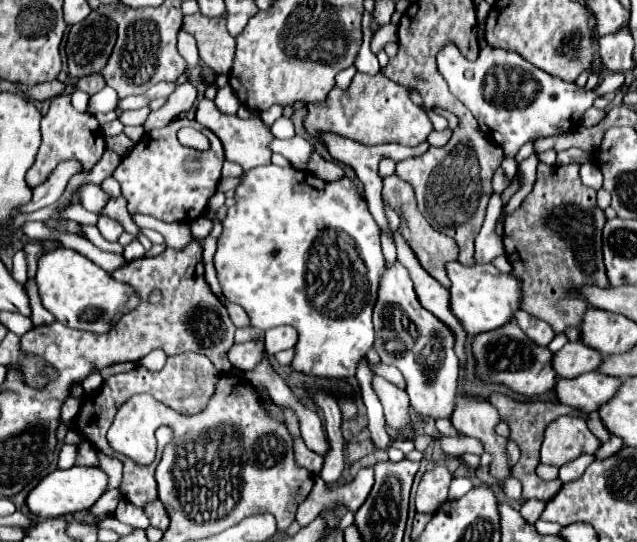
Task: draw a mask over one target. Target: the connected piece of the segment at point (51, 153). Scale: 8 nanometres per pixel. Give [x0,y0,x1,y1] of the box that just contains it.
[26,94,104,188]

